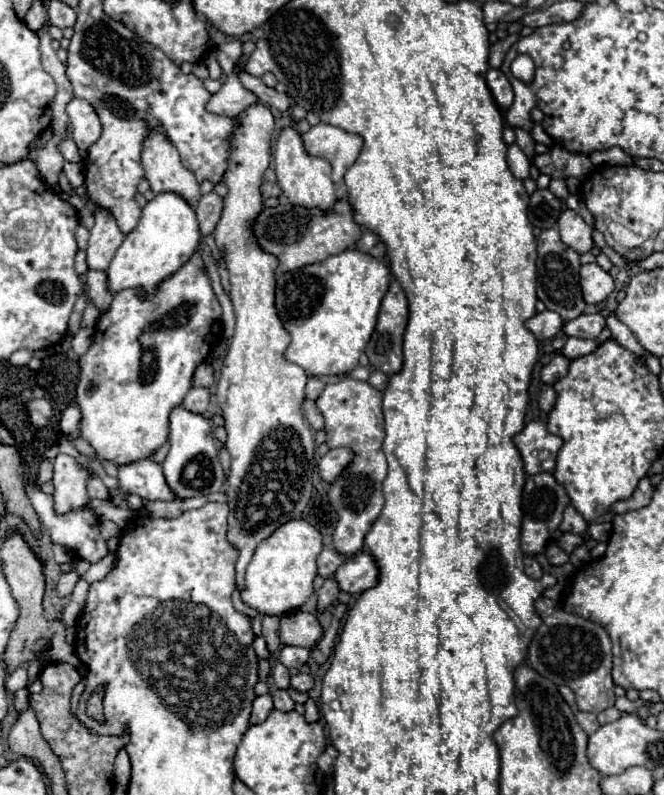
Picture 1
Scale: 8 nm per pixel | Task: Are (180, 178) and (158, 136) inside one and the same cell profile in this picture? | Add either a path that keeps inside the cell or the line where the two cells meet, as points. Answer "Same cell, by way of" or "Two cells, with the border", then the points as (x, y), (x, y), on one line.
Same cell, by way of (165, 155)

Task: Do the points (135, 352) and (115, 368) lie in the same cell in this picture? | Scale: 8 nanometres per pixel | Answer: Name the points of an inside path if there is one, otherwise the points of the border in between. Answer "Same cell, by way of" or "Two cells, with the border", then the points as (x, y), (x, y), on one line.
Same cell, by way of (124, 358)

